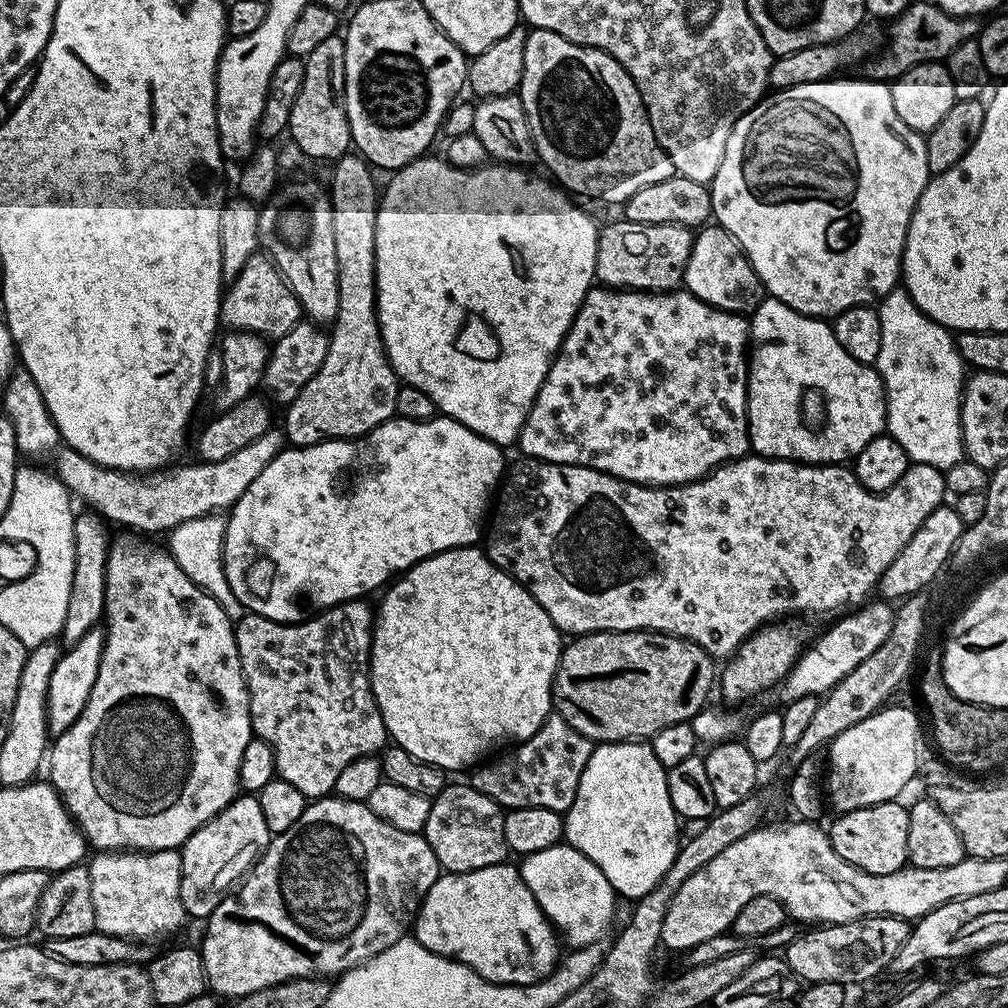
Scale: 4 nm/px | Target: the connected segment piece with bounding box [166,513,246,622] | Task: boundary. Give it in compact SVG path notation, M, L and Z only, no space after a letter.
M208 513L202 518L192 518L180 523L167 535L167 551L178 562L186 576L205 592L209 592L222 606L228 620L238 621L246 614L246 609L238 602L237 596L230 590L229 580L224 570L225 526L227 517L223 513Z

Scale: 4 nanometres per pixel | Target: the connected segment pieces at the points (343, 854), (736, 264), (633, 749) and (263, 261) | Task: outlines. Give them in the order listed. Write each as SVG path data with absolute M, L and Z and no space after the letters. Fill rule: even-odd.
M329 794L323 798L316 798L305 807L302 818L290 826L290 830L275 833L268 841L268 848L260 856L260 859L252 865L247 876L235 889L234 894L225 896L224 901L207 917L208 933L204 936L204 945L199 945L200 957L204 960L204 969L208 975L208 987L220 996L232 996L239 998L249 996L258 990L266 990L275 984L281 984L287 980L301 980L302 978L336 978L345 972L359 968L370 958L382 954L390 946L394 946L399 940L405 939L404 932L413 927L417 912L420 911L420 903L426 898L430 886L442 874L438 858L434 858L434 850L430 850L430 842L426 842L423 834L398 830L398 826L390 826L390 822L382 822L374 810L368 808L367 803L358 800L341 800L335 794Z
M704 226L693 235L690 258L686 262L683 287L702 302L718 310L751 314L766 298L764 284L746 258L742 246L724 228Z
M597 743L586 770L582 770L578 794L563 813L564 840L586 854L606 874L617 897L625 896L629 902L641 900L662 882L682 843L667 778L662 762L654 758L651 743Z
M257 254L242 266L242 274L227 285L220 302L220 324L234 332L252 332L255 336L275 338L301 323L300 299L290 290L284 275L267 255Z

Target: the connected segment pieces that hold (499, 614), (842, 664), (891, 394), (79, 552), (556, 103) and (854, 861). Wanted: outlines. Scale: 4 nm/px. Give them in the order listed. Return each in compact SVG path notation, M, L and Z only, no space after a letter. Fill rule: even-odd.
M469 546L452 548L449 552L439 552L437 556L431 556L418 562L399 578L393 579L383 593L385 596L380 600L380 608L378 604L375 609L372 626L372 649L368 659L368 677L372 683L372 693L378 710L382 714L382 722L386 726L391 743L402 746L402 750L414 754L414 758L418 758L422 762L430 762L449 773L456 772L459 768L471 769L473 766L479 765L485 758L491 757L497 750L503 749L505 747L503 744L507 740L512 740L511 742L528 740L539 730L544 719L554 708L552 680L556 676L556 667L562 651L562 633L556 627L556 623L548 617L546 610L542 610L542 606L522 584L507 572L503 572L498 565L488 559L481 549L480 552L478 549L479 547Z
M879 602L880 604L865 603L847 614L841 615L837 624L832 624L820 637L813 639L805 647L803 655L796 661L796 665L788 671L788 676L778 686L781 701L787 702L806 698L807 696L823 697L854 666L859 666L861 662L866 662L886 638L890 638L892 624L896 621L896 613L893 605L888 602ZM844 616L844 617L843 617ZM816 640L816 641L815 641Z
M902 286L893 288L890 294L883 296L878 302L878 311L882 322L882 350L878 350L874 367L884 379L887 435L895 438L898 446L906 450L911 463L946 470L965 459L960 401L966 383L966 365L956 348L953 333L922 314L922 310L916 308L914 298L910 298Z
M84 511L77 515L74 522L74 582L70 582L70 603L66 606L66 622L62 633L63 643L68 646L76 644L82 634L97 627L98 621L104 615L106 602L106 562L110 528L100 513Z
M532 28L526 38L526 62L518 95L539 163L544 163L569 193L619 205L642 190L642 186L654 186L654 182L666 182L666 178L677 175L674 162L662 150L659 139L654 138L638 86L610 54L583 48L562 38L562 34Z
M896 800L842 812L826 831L838 858L870 874L894 874L908 864L908 808Z

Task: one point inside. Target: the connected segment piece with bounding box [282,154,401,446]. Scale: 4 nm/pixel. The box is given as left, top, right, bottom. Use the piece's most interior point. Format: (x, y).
(355, 390)

